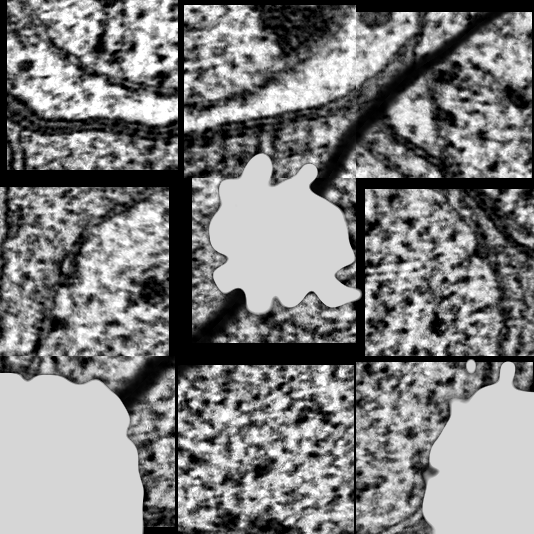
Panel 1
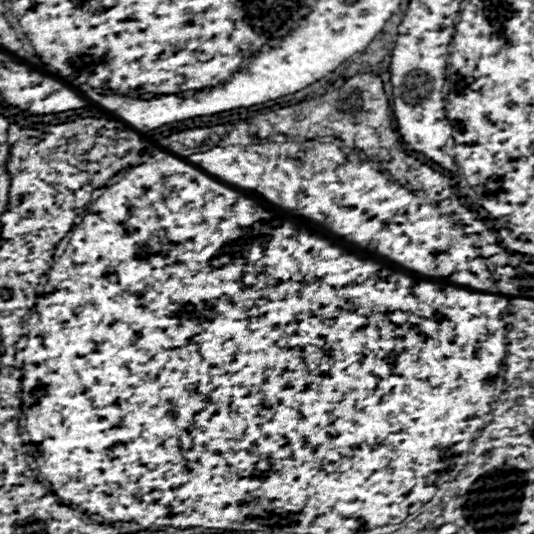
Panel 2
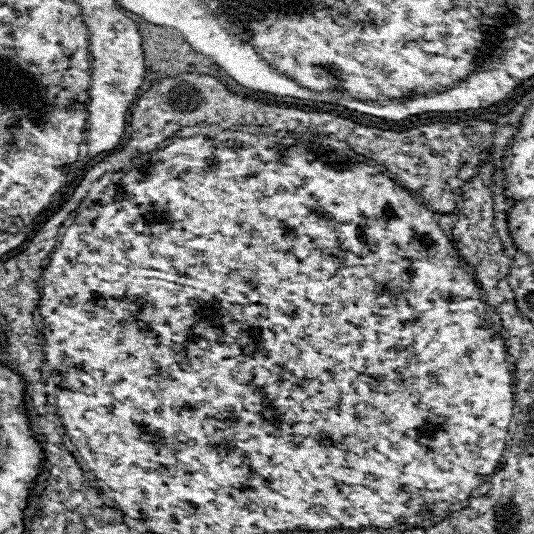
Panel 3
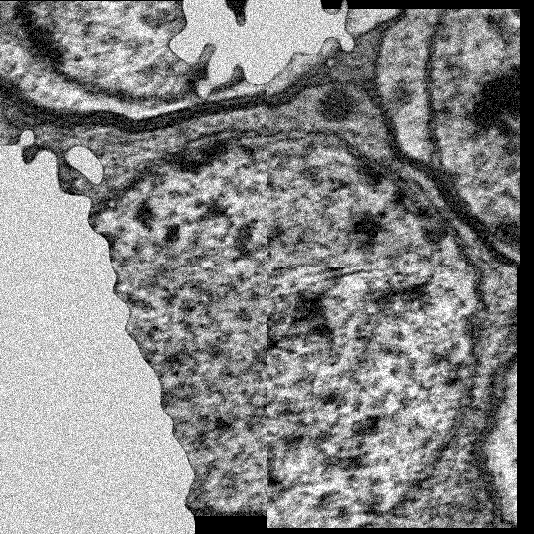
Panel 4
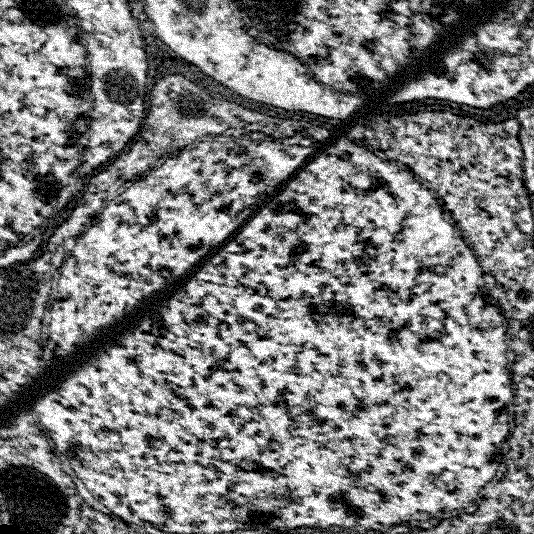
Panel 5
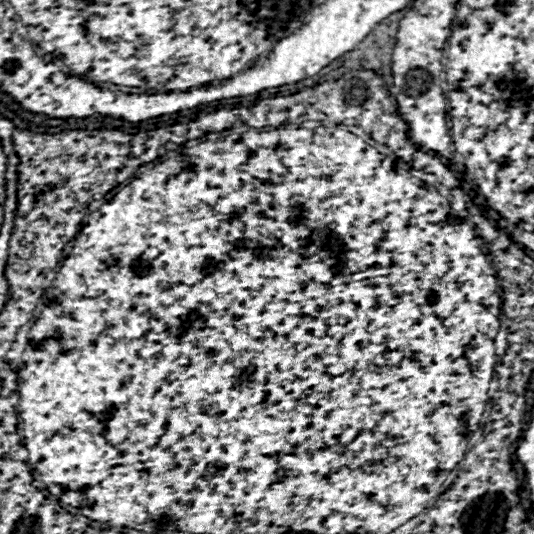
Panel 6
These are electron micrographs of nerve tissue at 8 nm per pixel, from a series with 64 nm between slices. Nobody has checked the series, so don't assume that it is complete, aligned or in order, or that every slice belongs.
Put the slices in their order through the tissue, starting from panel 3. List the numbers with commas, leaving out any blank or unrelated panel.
3, 4, 6, 1, 2, 5

